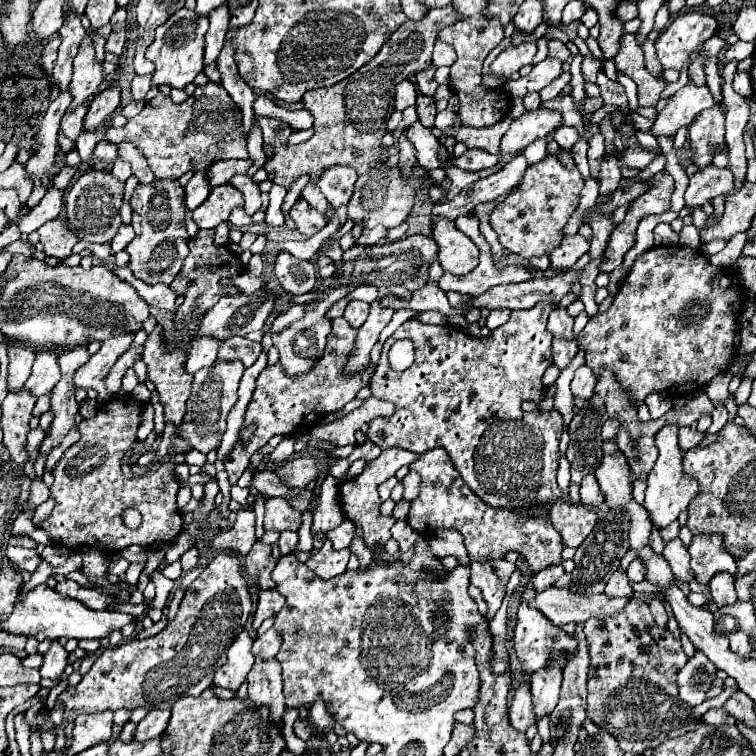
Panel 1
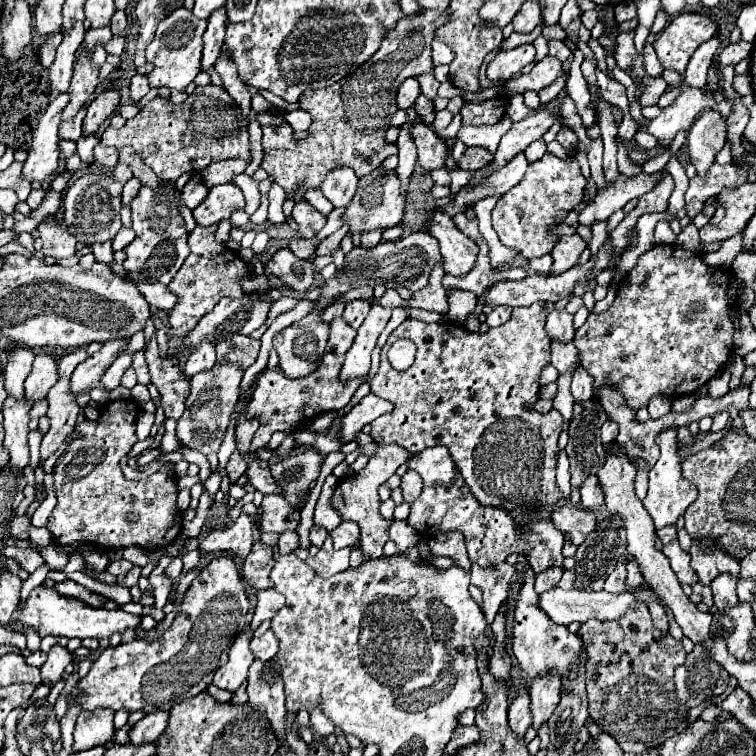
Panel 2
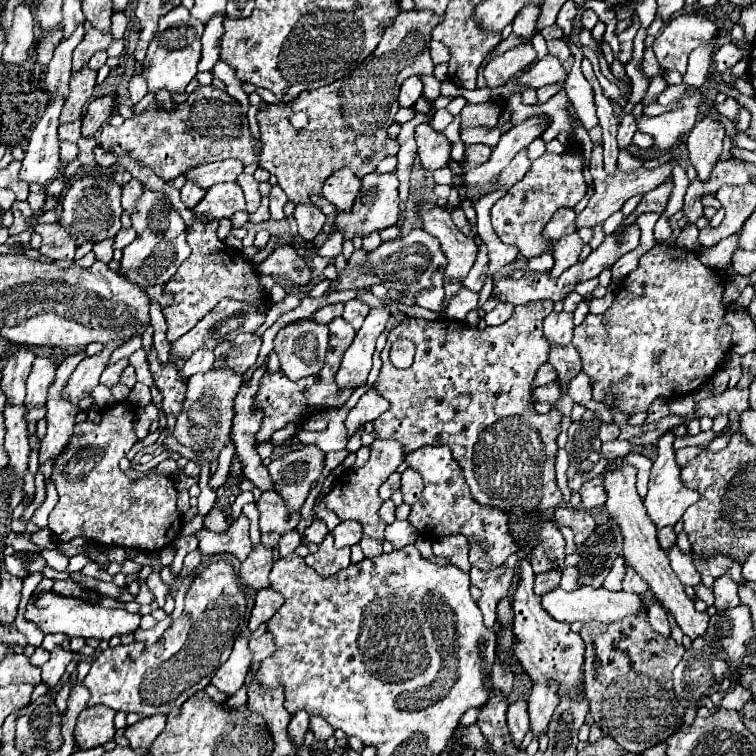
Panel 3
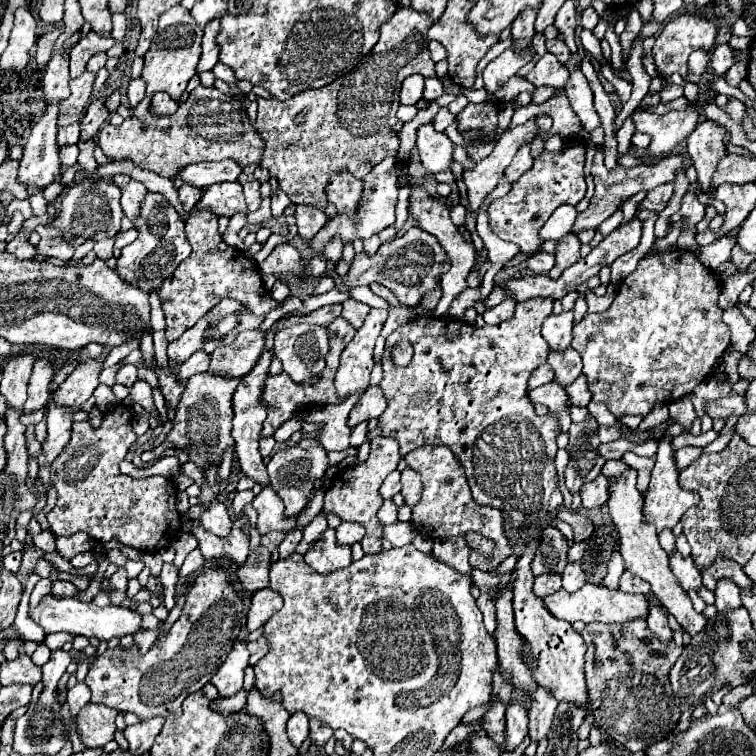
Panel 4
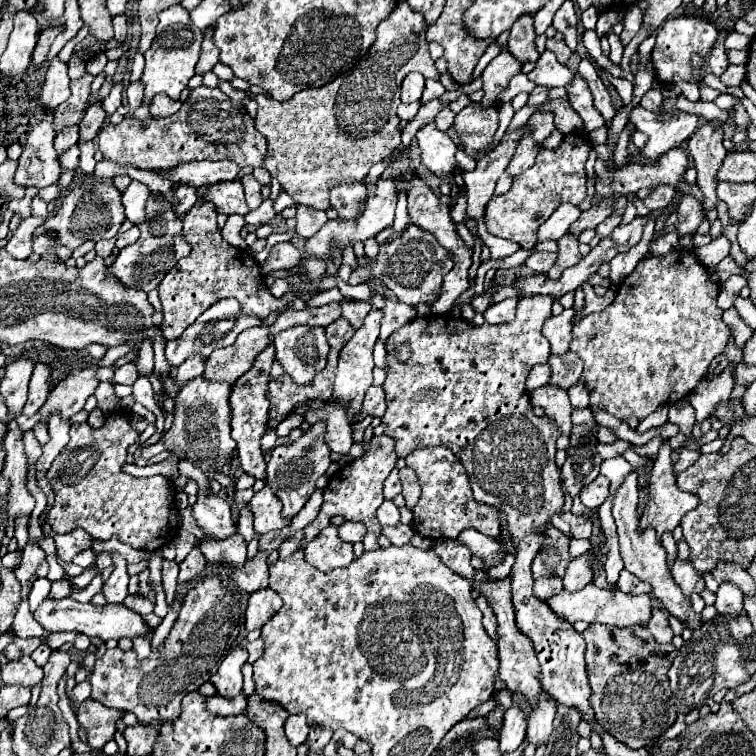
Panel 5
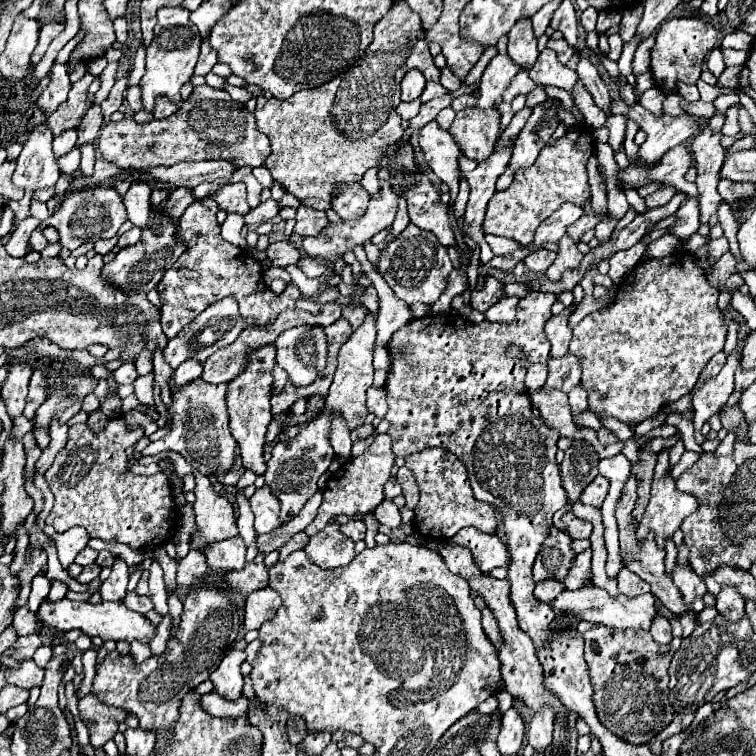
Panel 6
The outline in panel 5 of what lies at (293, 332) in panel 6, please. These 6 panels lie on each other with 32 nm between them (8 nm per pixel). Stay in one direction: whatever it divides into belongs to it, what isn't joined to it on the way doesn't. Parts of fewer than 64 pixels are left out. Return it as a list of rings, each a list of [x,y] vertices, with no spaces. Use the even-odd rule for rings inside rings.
[[[294,326],[274,338],[276,358],[296,384],[308,384],[324,366],[328,354],[326,332],[320,326]]]

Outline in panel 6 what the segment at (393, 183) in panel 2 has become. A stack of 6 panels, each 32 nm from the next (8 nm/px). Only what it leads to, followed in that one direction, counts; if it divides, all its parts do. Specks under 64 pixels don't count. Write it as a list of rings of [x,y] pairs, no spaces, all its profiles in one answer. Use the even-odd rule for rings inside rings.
[[[380,182],[380,196],[370,198],[370,204],[368,204],[364,216],[360,216],[358,220],[328,222],[328,226],[318,236],[304,238],[302,248],[310,258],[318,258],[318,260],[324,260],[324,262],[334,262],[336,258],[344,256],[346,250],[352,250],[356,244],[364,244],[366,240],[370,240],[380,230],[392,226],[394,214],[396,214],[396,204],[398,204],[398,194],[392,190],[392,184],[390,182]]]

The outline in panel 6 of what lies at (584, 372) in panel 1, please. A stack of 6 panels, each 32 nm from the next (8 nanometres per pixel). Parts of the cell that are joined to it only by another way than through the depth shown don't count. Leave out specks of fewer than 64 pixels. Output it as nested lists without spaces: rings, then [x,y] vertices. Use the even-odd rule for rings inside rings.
[[[578,384],[570,394],[570,406],[572,406],[572,414],[580,414],[584,410],[588,410],[588,394],[586,390]]]

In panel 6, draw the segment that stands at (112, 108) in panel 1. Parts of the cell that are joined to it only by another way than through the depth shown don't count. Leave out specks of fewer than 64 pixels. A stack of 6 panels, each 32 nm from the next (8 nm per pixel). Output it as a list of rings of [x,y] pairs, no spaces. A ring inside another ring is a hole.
[[[98,104],[90,106],[86,116],[82,118],[82,122],[78,126],[78,144],[76,146],[82,146],[86,142],[94,142],[94,138],[98,136],[102,124],[104,124],[104,116],[102,116],[100,106]]]

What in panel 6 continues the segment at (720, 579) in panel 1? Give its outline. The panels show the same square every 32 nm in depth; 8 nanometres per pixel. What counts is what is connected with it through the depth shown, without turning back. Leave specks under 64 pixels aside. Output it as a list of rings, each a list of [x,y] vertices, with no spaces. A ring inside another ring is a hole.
[[[724,586],[716,596],[716,610],[728,620],[740,620],[744,616],[744,598],[732,586]]]

